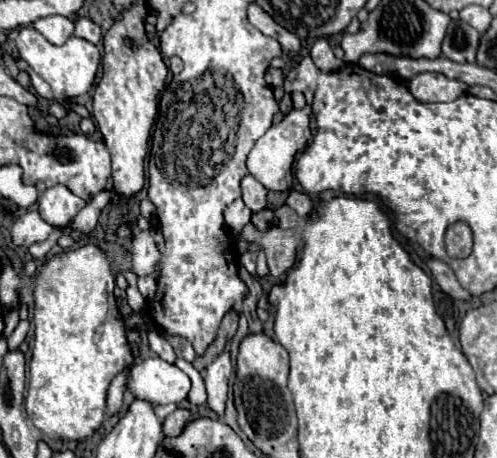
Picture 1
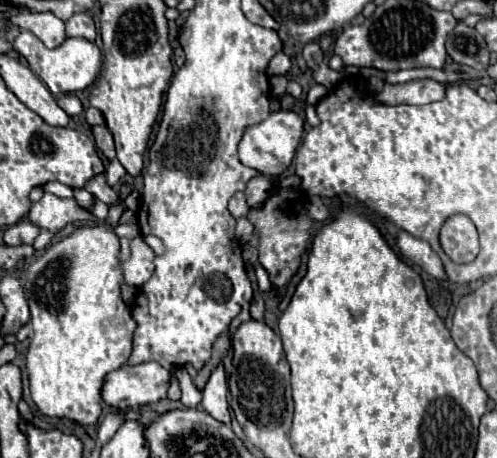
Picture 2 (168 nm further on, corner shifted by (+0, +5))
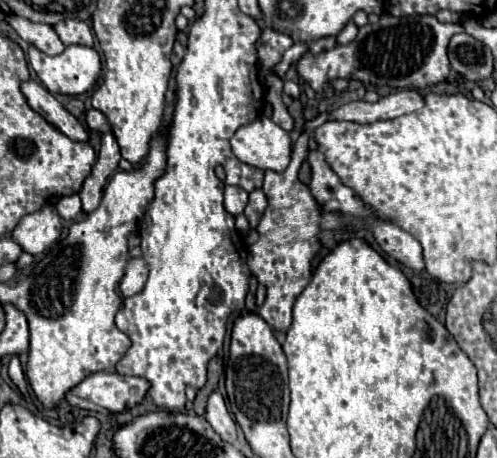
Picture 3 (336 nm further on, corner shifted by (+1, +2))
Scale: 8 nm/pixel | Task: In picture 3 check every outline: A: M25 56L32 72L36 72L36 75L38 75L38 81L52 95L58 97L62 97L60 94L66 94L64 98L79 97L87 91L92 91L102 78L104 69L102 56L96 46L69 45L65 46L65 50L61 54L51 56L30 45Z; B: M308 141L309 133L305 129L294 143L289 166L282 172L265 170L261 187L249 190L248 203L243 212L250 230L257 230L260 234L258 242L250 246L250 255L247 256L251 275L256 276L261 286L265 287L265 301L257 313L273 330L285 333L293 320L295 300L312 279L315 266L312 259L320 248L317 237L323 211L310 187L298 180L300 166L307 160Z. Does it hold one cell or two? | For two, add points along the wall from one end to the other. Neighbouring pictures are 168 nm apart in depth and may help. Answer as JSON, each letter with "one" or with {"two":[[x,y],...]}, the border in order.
{"A":"one","B":{"two":[[259,188],[265,196],[266,207],[259,218],[256,229]]}}

